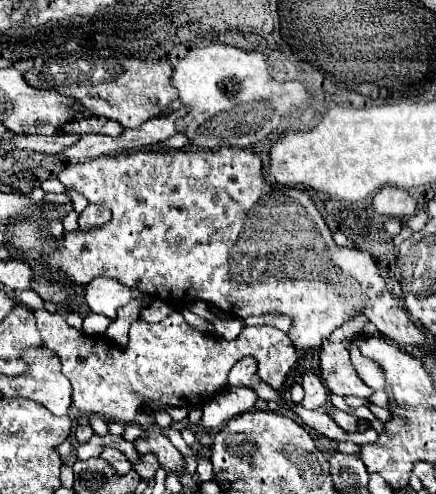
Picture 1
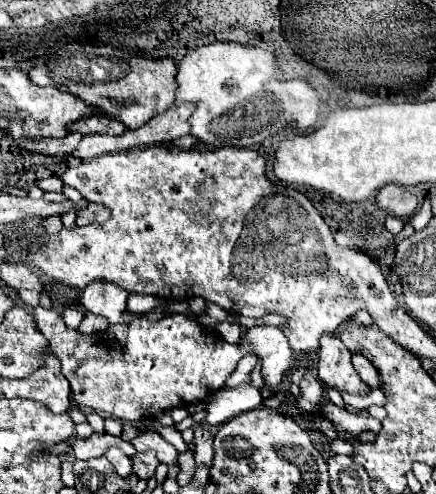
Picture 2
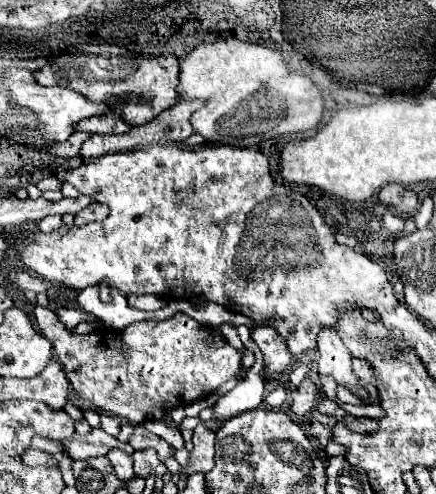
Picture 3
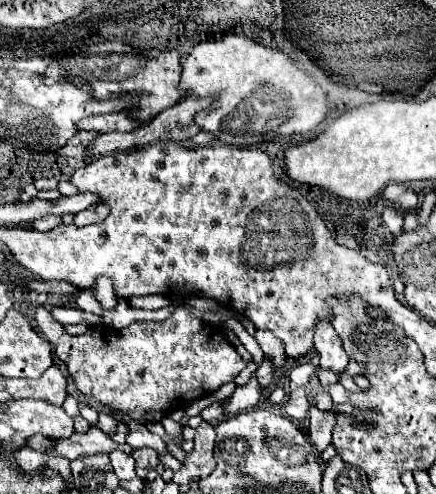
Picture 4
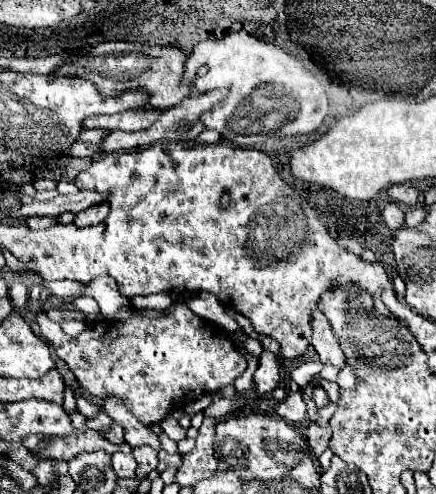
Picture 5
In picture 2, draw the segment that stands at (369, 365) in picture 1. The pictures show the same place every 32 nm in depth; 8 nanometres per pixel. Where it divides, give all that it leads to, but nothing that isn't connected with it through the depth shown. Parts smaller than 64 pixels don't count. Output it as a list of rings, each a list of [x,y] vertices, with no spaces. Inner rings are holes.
[[[352,354],[352,364],[354,364],[354,370],[358,372],[358,376],[362,378],[364,384],[368,384],[372,388],[380,388],[380,378],[378,378],[378,372],[372,366],[372,362],[368,362],[360,354]]]

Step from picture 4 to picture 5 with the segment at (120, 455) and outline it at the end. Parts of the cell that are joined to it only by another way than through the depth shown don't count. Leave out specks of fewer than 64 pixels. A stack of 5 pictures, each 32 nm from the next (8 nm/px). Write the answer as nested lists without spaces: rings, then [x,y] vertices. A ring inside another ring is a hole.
[[[116,452],[112,456],[112,468],[120,478],[134,478],[134,470],[136,470],[136,460],[132,454],[124,454],[124,452]]]

